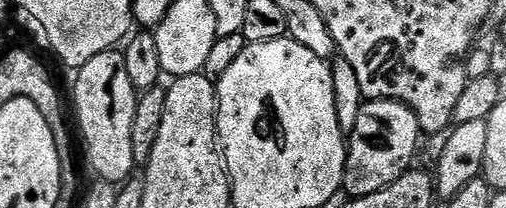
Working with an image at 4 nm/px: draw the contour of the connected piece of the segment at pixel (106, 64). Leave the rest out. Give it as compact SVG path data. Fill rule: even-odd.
M120 50L103 52L90 62L86 62L75 73L76 76L76 116L80 119L80 132L84 135L84 148L88 151L88 164L97 172L101 181L119 186L133 175L132 168L137 167L134 158L134 145L130 142L130 129L134 127L134 110L138 99L138 89L130 82L126 74L124 53Z

